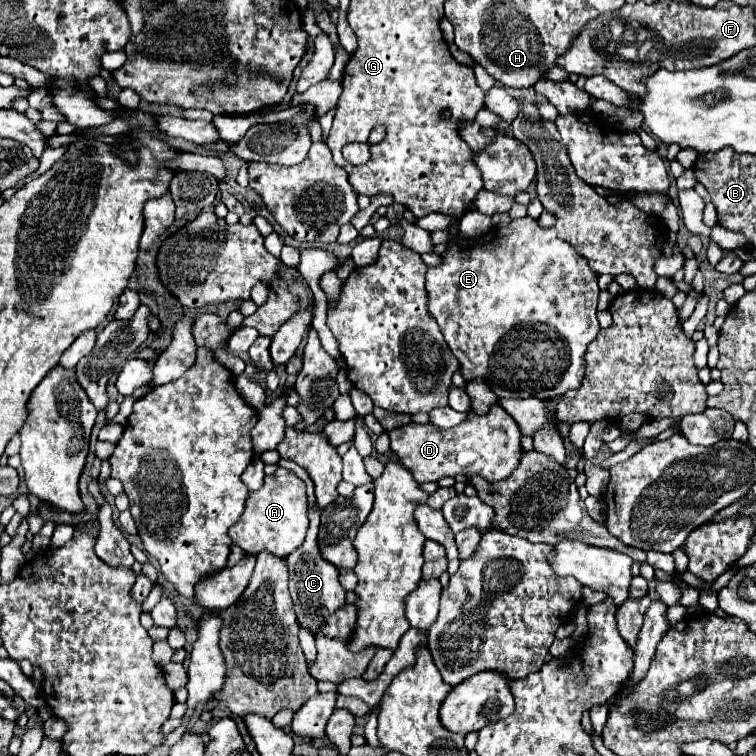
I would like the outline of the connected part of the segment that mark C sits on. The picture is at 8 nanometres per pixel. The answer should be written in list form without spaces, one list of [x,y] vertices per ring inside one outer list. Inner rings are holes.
[[[318,504],[308,510],[308,518],[310,518],[308,536],[306,536],[304,544],[300,548],[296,548],[296,552],[288,554],[288,558],[286,558],[288,572],[290,572],[288,582],[290,582],[290,596],[294,600],[294,612],[298,616],[298,622],[302,626],[306,626],[312,634],[316,634],[320,630],[324,616],[328,616],[330,612],[334,612],[336,608],[342,608],[346,604],[346,598],[344,598],[346,590],[338,582],[338,568],[334,564],[328,564],[328,560],[324,560],[320,556],[320,548],[318,548],[320,512],[322,512],[322,508]]]

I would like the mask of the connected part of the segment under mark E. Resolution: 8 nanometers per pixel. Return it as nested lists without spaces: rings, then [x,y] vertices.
[[[524,216],[520,220],[512,220],[508,226],[504,228],[494,228],[484,236],[476,236],[476,238],[458,238],[458,224],[450,224],[448,232],[452,234],[446,252],[442,254],[442,262],[440,266],[428,268],[426,272],[426,292],[428,292],[428,312],[432,314],[432,318],[438,322],[444,340],[448,344],[448,348],[452,350],[452,354],[456,356],[456,360],[460,362],[460,372],[464,376],[464,380],[474,380],[474,378],[482,378],[492,392],[498,398],[540,398],[540,400],[552,400],[562,396],[568,390],[574,390],[582,384],[582,376],[584,376],[584,352],[588,348],[588,344],[596,338],[596,332],[600,330],[598,326],[598,318],[596,318],[596,306],[598,306],[598,274],[594,274],[588,268],[588,260],[584,260],[584,256],[580,256],[578,252],[574,252],[574,248],[560,240],[556,236],[556,228],[542,228],[538,224],[538,220]]]

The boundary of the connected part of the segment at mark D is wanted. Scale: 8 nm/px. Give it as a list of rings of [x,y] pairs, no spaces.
[[[498,404],[490,408],[488,414],[476,416],[474,412],[468,414],[464,424],[456,428],[436,428],[432,424],[406,424],[392,432],[390,436],[390,450],[398,454],[400,462],[412,472],[416,482],[438,482],[444,476],[456,474],[480,474],[490,482],[504,480],[512,474],[520,460],[520,430],[512,416],[504,412]]]

